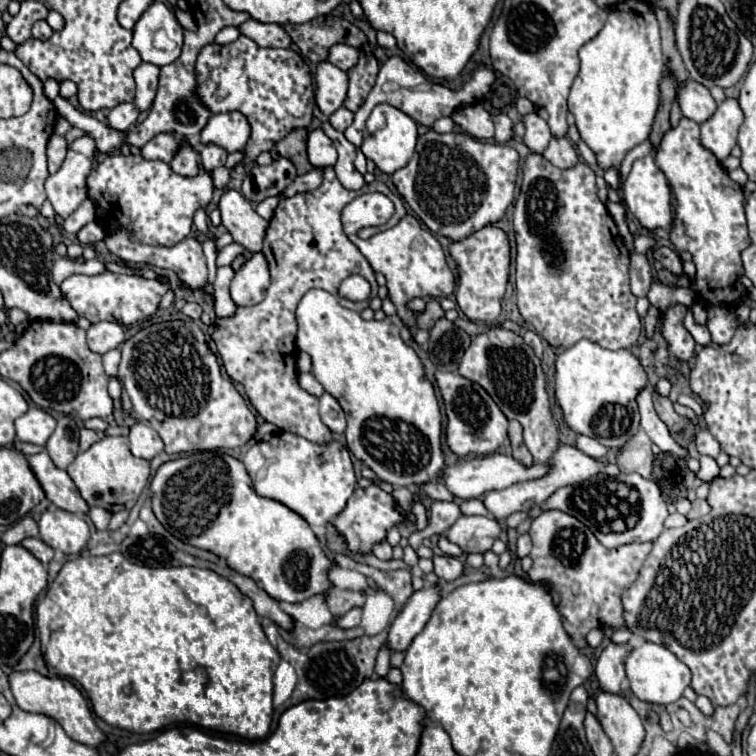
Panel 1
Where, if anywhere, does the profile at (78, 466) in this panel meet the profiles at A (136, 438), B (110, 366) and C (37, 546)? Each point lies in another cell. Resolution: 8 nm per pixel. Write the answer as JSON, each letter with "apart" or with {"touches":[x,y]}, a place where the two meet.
{"A":{"touches":[132,452]},"B":"apart","C":"apart"}

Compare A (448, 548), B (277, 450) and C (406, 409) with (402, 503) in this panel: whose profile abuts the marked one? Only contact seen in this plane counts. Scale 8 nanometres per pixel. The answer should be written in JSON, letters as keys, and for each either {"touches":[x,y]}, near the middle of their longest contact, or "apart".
{"A":"apart","B":{"touches":[345,505]},"C":{"touches":[402,487]}}

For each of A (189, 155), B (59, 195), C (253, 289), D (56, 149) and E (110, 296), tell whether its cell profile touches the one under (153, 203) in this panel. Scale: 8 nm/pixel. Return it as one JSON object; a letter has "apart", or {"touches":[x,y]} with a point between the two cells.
{"A":{"touches":[182,174]},"B":{"touches":[86,176]},"C":"apart","D":"apart","E":"apart"}

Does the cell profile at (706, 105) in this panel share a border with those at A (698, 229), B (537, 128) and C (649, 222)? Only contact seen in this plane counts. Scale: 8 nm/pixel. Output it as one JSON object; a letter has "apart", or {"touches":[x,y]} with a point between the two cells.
{"A":{"touches":[692,119]},"B":"apart","C":"apart"}

